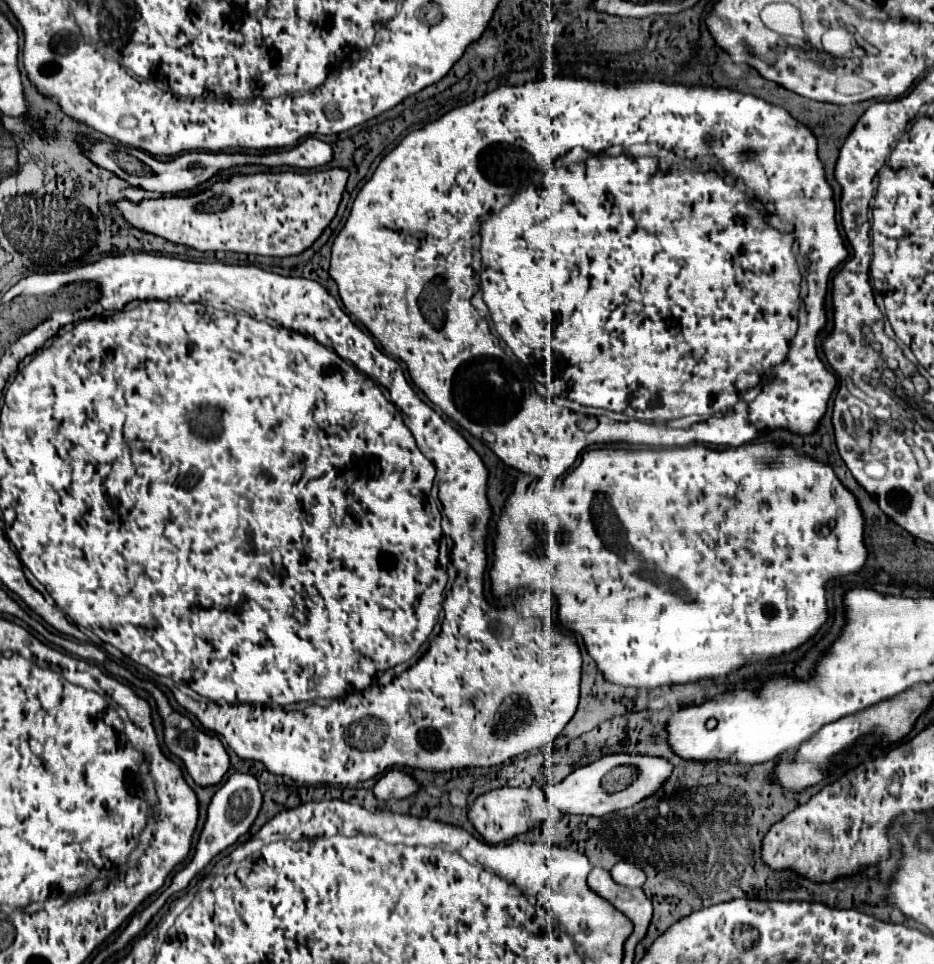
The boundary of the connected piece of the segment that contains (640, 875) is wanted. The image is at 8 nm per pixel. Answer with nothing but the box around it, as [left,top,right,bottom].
[610,862,646,888]

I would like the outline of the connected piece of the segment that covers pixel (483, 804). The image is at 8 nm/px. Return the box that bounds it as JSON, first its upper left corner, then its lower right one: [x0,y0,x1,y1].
[468,786,562,844]

